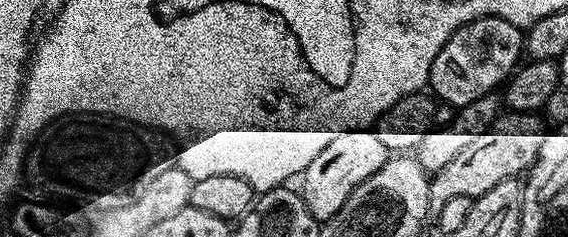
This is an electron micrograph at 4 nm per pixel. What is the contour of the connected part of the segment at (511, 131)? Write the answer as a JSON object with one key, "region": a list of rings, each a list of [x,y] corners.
{"region":[[[512,111],[498,116],[493,125],[483,131],[483,135],[476,137],[464,151],[459,151],[459,155],[455,155],[455,159],[451,159],[451,163],[447,163],[443,171],[432,174],[429,183],[430,218],[436,219],[439,211],[443,211],[443,203],[448,203],[451,199],[479,198],[491,191],[495,183],[503,183],[512,177],[520,178],[532,169],[547,132],[547,126],[539,118],[537,113]]]}

